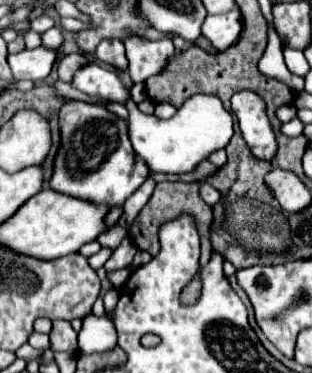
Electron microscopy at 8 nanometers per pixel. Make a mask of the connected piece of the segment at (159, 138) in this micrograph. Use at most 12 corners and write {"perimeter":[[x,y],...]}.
{"perimeter":[[196,94],[170,118],[131,97],[130,142],[150,172],[182,174],[232,138],[232,116]]}

